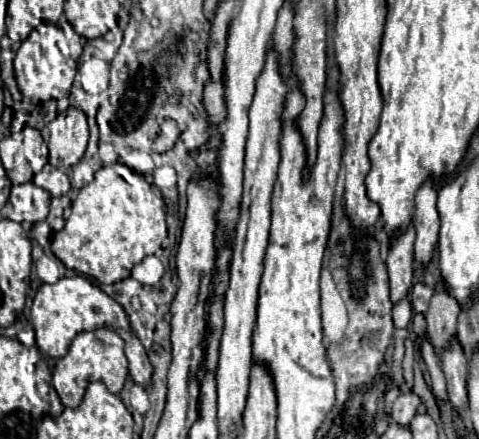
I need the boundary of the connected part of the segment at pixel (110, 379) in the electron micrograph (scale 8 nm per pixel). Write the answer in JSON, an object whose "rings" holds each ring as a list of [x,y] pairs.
{"rings":[[[106,327],[86,331],[74,337],[68,353],[56,361],[54,369],[54,389],[60,395],[60,401],[64,407],[76,409],[82,403],[84,391],[92,381],[102,381],[110,393],[120,393],[128,377],[128,361],[124,355],[124,341],[122,337]]]}

